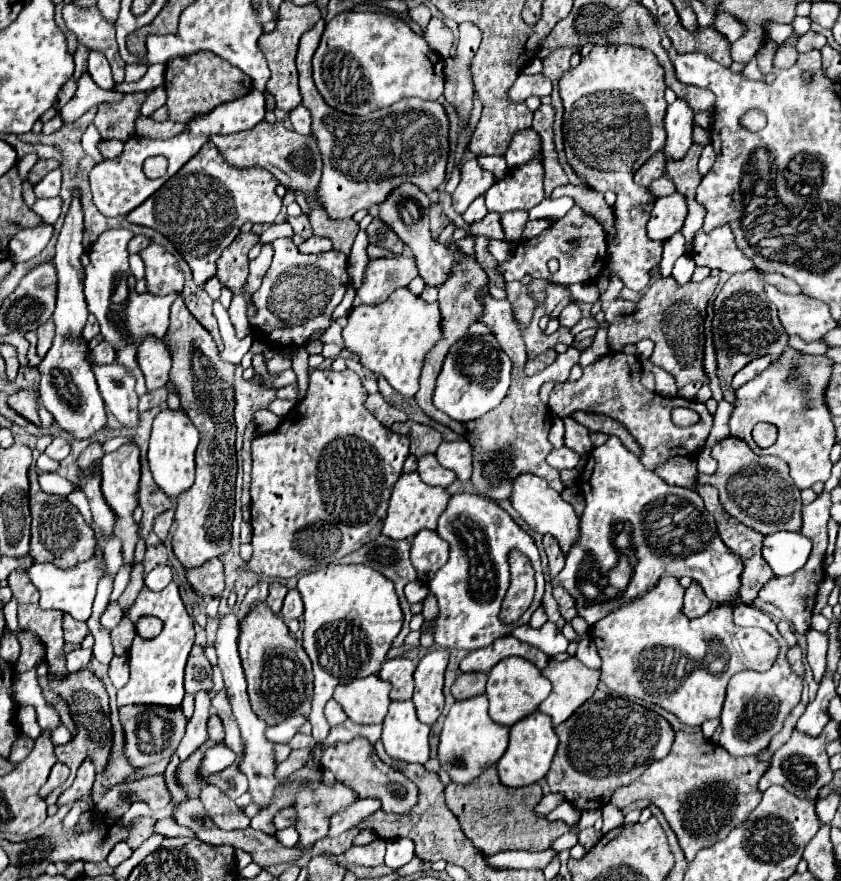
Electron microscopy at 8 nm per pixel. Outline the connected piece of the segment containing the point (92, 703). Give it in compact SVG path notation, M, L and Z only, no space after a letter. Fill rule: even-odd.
M81 670L81 672L75 672L75 674L67 674L67 676L63 676L63 678L59 678L59 676L55 676L53 672L49 672L49 674L47 674L47 680L49 680L49 688L51 688L55 694L59 694L59 696L67 702L67 706L69 706L69 710L71 710L71 716L73 716L73 720L75 720L75 726L77 726L75 738L73 738L69 744L65 744L65 746L57 746L57 748L55 748L57 760L63 762L63 764L67 764L69 770L71 770L67 782L65 782L63 786L55 788L55 790L45 798L47 804L57 804L57 798L71 786L71 782L75 780L77 768L79 768L87 758L93 760L97 772L101 772L103 768L107 768L109 756L111 756L111 746L113 746L113 730L111 730L109 706L107 706L109 694L107 694L107 688L105 688L105 684L103 684L101 678L97 678L97 676L95 676L93 672L89 672L89 670Z

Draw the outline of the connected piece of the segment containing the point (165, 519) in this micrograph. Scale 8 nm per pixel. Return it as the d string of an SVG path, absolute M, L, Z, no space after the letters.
M167 510L167 512L163 512L155 518L155 528L153 530L161 540L165 540L169 530L171 530L171 524L173 524L173 510Z

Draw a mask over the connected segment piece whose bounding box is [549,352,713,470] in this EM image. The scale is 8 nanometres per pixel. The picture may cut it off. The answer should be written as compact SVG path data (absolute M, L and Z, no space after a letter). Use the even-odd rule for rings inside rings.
M609 352L607 356L595 360L587 368L583 368L583 376L575 382L561 382L555 384L551 390L549 406L559 416L565 418L573 410L585 410L585 412L597 412L611 416L613 420L621 422L629 434L635 438L635 442L641 448L641 462L647 470L655 470L659 464L665 464L671 456L691 456L697 454L701 444L709 438L709 432L713 428L713 416L709 414L707 406L697 400L685 400L685 398L663 398L655 392L649 392L639 382L639 370L641 364L637 362L637 356L627 356L625 352ZM685 406L699 412L701 420L695 426L689 428L677 428L671 422L671 408Z

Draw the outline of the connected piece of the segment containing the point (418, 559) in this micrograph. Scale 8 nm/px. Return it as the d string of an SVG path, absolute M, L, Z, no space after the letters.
M423 530L415 534L411 544L411 564L417 570L417 578L427 584L431 582L431 576L447 562L449 548L443 538L435 530Z

